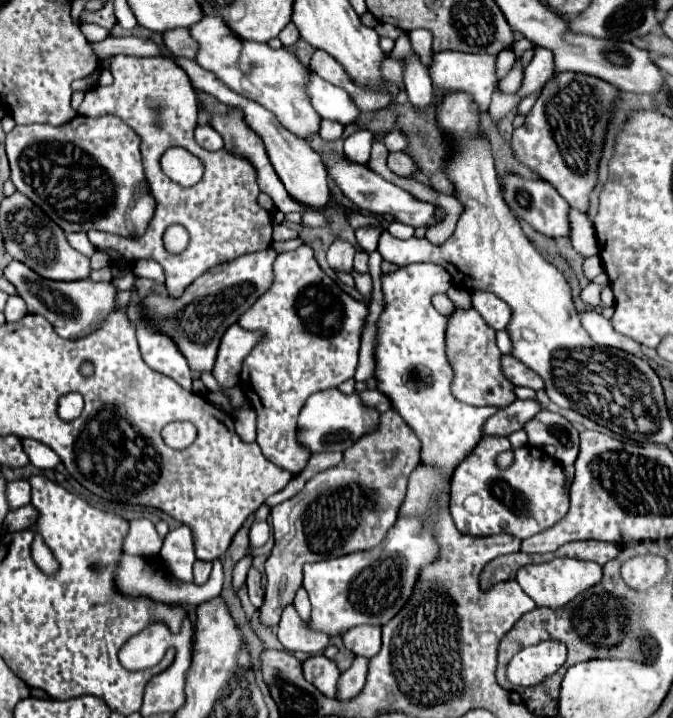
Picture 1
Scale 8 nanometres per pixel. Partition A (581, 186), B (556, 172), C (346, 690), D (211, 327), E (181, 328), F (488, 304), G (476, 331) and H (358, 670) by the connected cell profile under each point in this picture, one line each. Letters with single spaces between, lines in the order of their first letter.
A B
C H
D E
F
G

